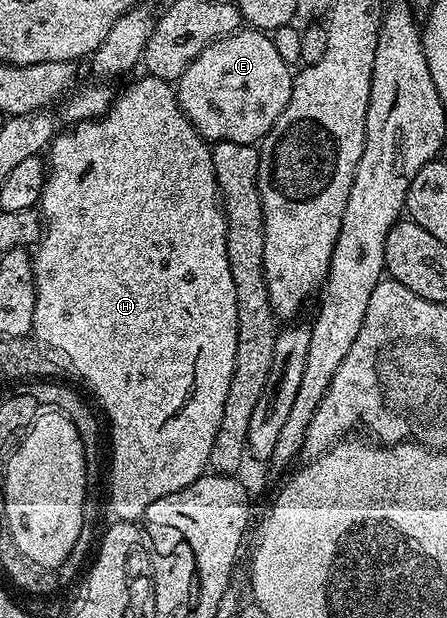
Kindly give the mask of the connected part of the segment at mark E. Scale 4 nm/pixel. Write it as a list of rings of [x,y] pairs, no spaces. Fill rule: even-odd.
[[[240,30],[214,40],[189,62],[174,85],[175,100],[184,118],[204,140],[232,140],[255,146],[285,110],[292,79],[292,69],[277,54],[274,39],[268,33]]]

